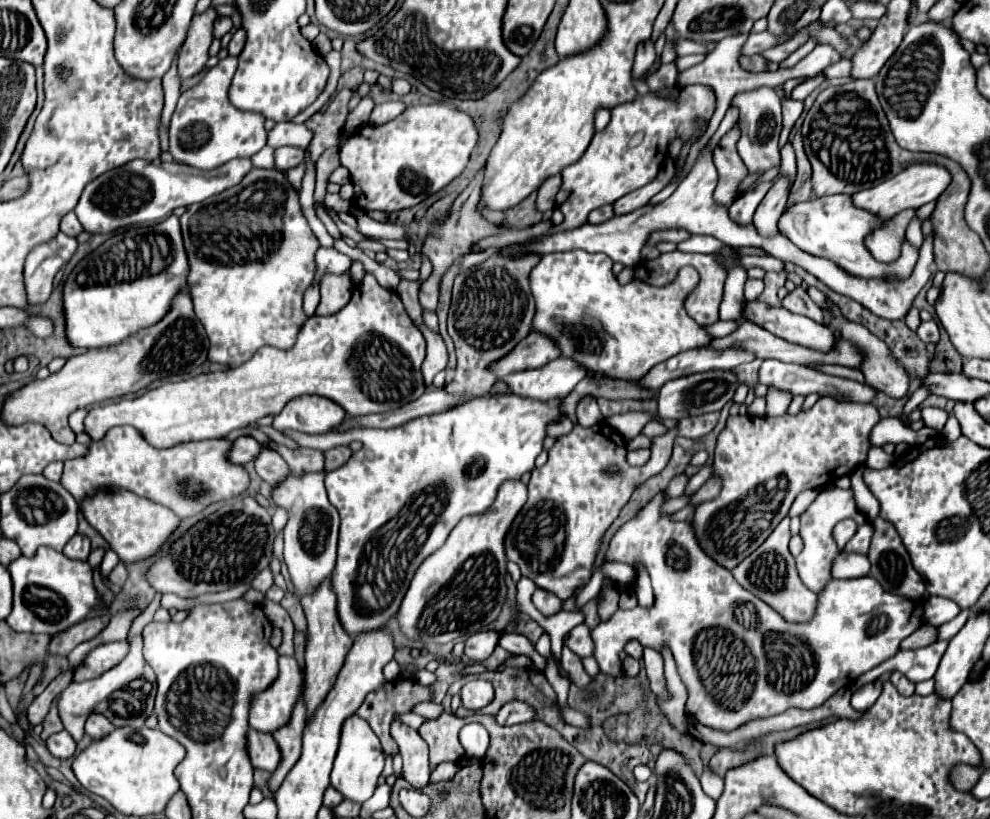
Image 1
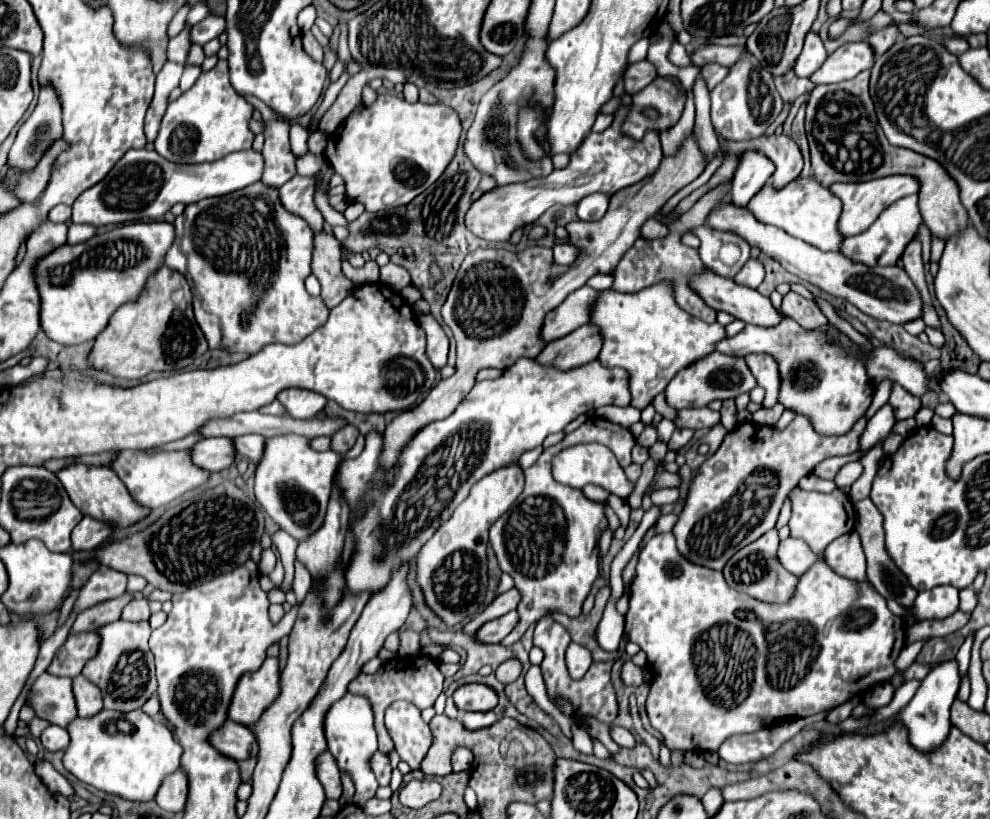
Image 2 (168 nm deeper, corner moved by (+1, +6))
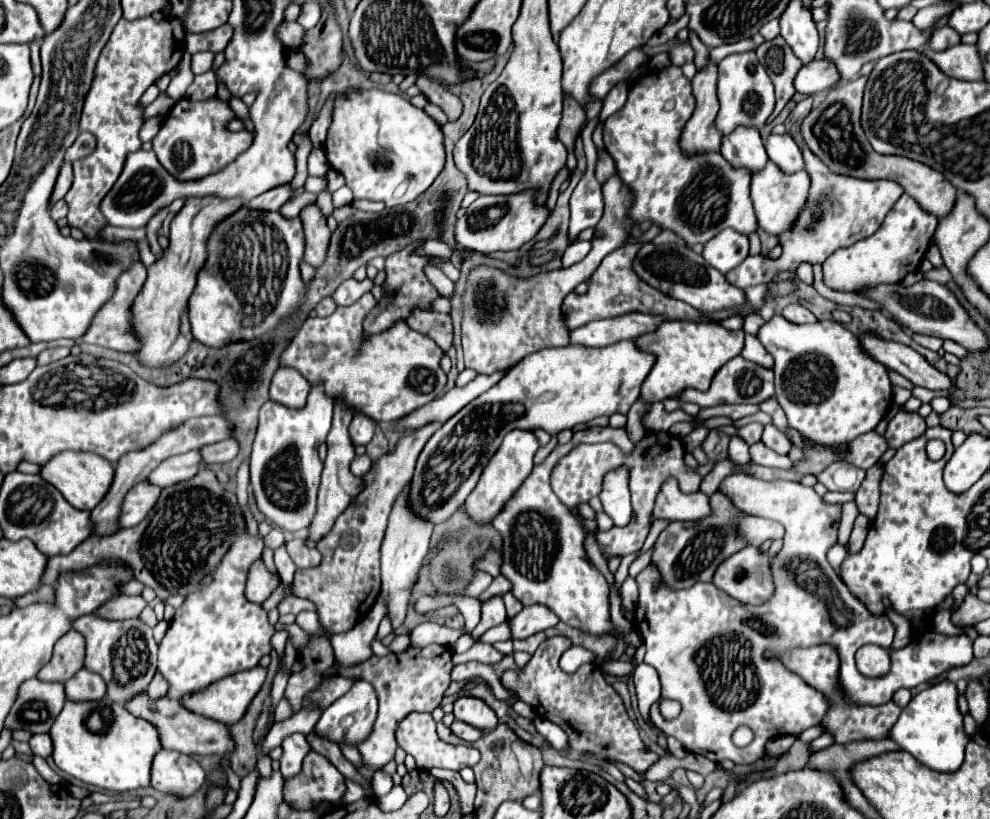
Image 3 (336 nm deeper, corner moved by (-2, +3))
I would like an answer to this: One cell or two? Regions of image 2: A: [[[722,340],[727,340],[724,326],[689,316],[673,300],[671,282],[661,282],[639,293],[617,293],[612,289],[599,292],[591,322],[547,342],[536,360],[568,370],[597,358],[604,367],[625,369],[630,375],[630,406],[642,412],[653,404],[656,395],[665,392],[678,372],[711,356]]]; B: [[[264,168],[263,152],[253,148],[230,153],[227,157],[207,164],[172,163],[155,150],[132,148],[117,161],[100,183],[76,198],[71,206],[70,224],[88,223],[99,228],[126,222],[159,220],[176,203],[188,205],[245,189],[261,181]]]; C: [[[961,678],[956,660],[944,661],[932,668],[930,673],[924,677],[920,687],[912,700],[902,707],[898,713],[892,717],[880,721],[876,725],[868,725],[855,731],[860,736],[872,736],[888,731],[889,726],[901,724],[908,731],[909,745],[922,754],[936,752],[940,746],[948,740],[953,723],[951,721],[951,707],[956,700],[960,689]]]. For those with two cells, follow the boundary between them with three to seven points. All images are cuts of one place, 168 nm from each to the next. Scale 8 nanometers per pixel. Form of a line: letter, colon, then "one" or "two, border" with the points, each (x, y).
A: two, border (591, 322), (599, 329), (602, 337), (602, 345), (597, 357)
B: one
C: one

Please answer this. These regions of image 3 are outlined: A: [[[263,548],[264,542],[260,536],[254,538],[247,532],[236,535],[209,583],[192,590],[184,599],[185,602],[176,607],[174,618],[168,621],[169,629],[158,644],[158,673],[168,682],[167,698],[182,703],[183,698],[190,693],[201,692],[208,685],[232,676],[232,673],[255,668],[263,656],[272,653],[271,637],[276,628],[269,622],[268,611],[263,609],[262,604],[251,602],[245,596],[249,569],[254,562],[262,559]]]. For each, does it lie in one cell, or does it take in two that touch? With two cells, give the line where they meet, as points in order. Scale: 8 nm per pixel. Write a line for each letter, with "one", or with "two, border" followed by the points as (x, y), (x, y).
A: one

